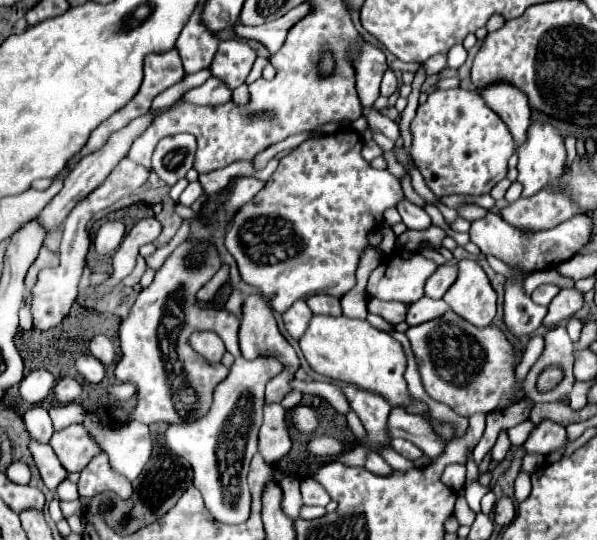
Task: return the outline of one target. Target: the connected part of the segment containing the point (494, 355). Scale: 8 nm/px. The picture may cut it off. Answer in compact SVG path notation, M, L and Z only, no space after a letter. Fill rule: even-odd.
M449 311L443 317L435 321L427 321L423 325L409 327L407 337L411 341L419 373L425 385L425 391L445 405L449 405L457 415L471 417L473 413L493 413L499 409L507 409L515 405L519 399L529 399L533 403L569 403L569 395L573 389L573 371L571 371L571 339L565 325L559 325L545 333L545 349L535 361L535 365L529 369L525 381L519 381L515 377L515 365L517 365L517 353L513 345L509 343L507 335L489 325L489 327L475 327L461 319L457 313ZM551 363L561 363L565 377L549 393L537 393L535 381L537 375Z

